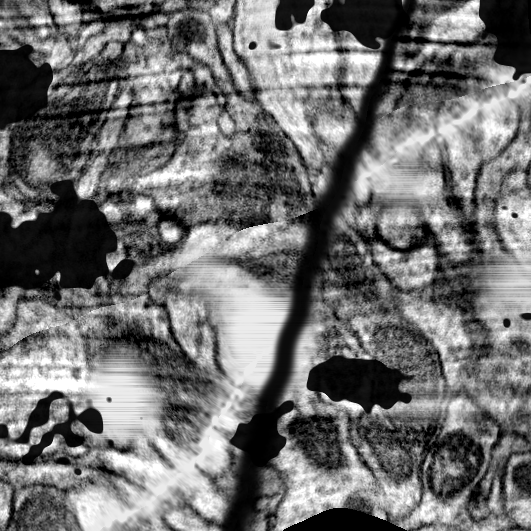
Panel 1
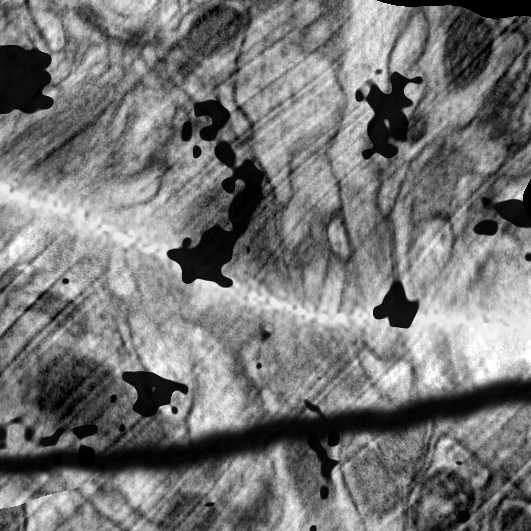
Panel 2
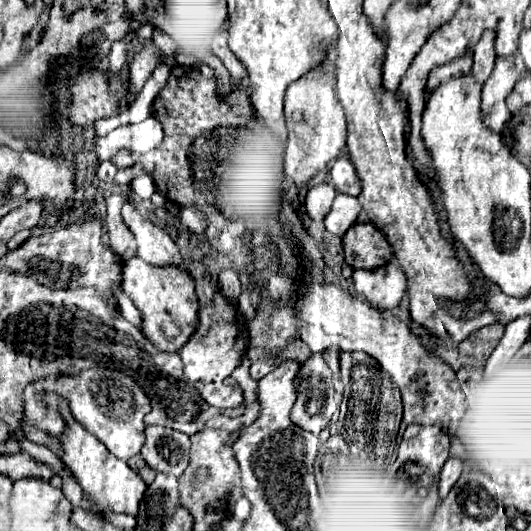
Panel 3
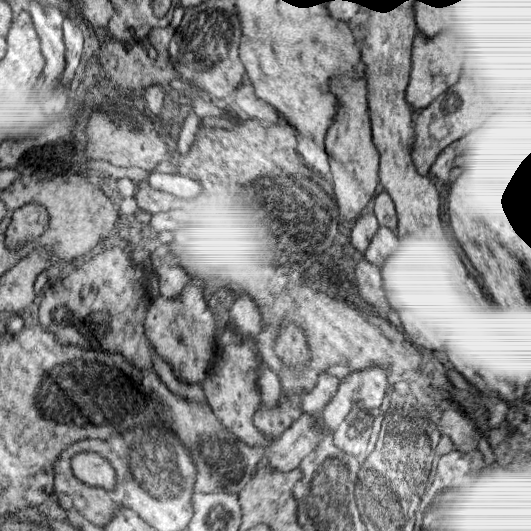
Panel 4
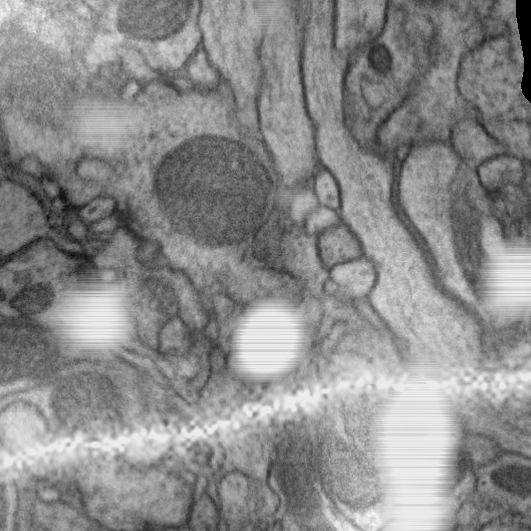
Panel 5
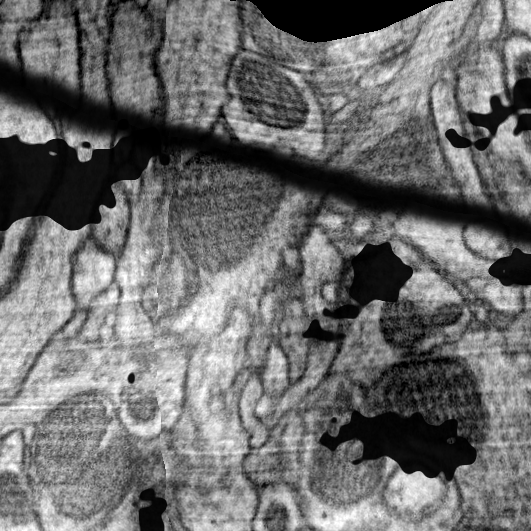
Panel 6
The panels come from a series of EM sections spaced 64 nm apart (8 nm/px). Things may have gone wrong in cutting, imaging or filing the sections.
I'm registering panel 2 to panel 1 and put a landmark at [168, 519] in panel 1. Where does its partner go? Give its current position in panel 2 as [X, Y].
[99, 506]

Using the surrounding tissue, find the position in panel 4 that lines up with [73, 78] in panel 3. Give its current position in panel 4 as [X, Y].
[111, 129]

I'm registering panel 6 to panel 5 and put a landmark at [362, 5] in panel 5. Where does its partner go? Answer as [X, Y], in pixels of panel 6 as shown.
[48, 67]

